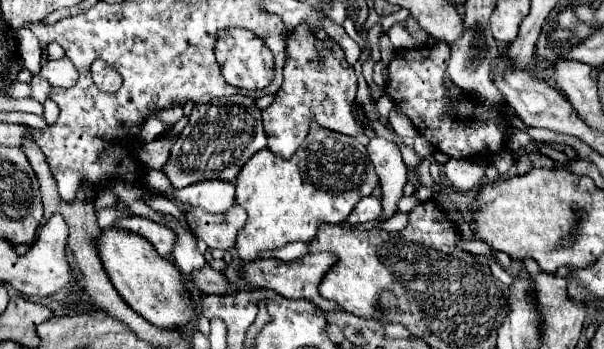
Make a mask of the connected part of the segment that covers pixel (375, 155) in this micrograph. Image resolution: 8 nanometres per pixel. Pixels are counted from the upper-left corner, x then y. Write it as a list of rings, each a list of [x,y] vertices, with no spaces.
[[[380,136],[370,140],[368,154],[372,158],[382,188],[380,220],[388,220],[398,212],[398,202],[406,184],[406,164],[402,162],[398,146]]]

